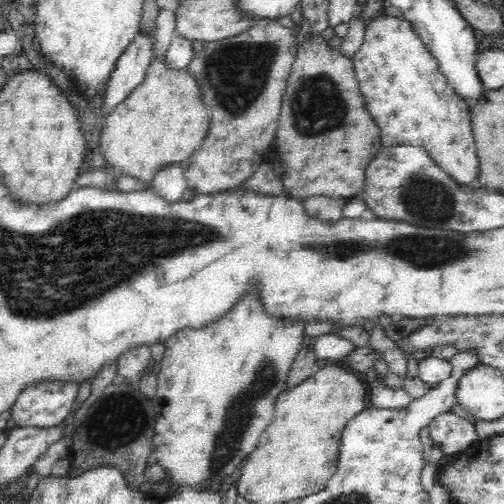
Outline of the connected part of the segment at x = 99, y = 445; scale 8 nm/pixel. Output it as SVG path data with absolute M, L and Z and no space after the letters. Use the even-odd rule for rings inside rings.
M126 380L119 385L113 383L108 385L102 395L88 408L88 418L78 428L78 434L74 434L73 443L67 456L70 470L67 477L77 478L90 470L95 470L98 466L114 466L122 472L132 490L142 490L143 486L147 484L145 472L153 461L156 417L152 399L144 396L138 385L131 384Z

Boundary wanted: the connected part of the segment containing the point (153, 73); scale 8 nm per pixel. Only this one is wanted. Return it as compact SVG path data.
M158 50L145 79L104 118L100 132L99 152L108 167L118 167L124 175L134 176L144 182L151 181L154 172L164 164L180 164L194 154L207 137L211 125L211 116L206 103L202 102L203 92L196 75L187 68L170 68L165 61L166 55L167 50Z

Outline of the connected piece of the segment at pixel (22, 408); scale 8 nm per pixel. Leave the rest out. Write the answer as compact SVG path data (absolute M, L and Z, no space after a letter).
M44 380L32 382L20 390L10 411L10 420L17 427L48 427L62 422L76 398L80 380Z

